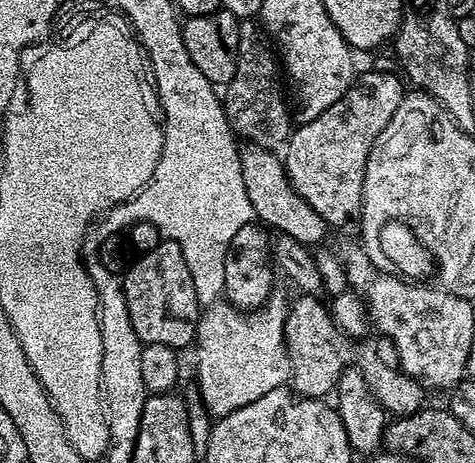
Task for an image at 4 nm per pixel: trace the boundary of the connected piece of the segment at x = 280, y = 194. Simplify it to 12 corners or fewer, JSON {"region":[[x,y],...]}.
{"region":[[268,148],[241,149],[244,190],[267,229],[314,246],[326,221]]}

